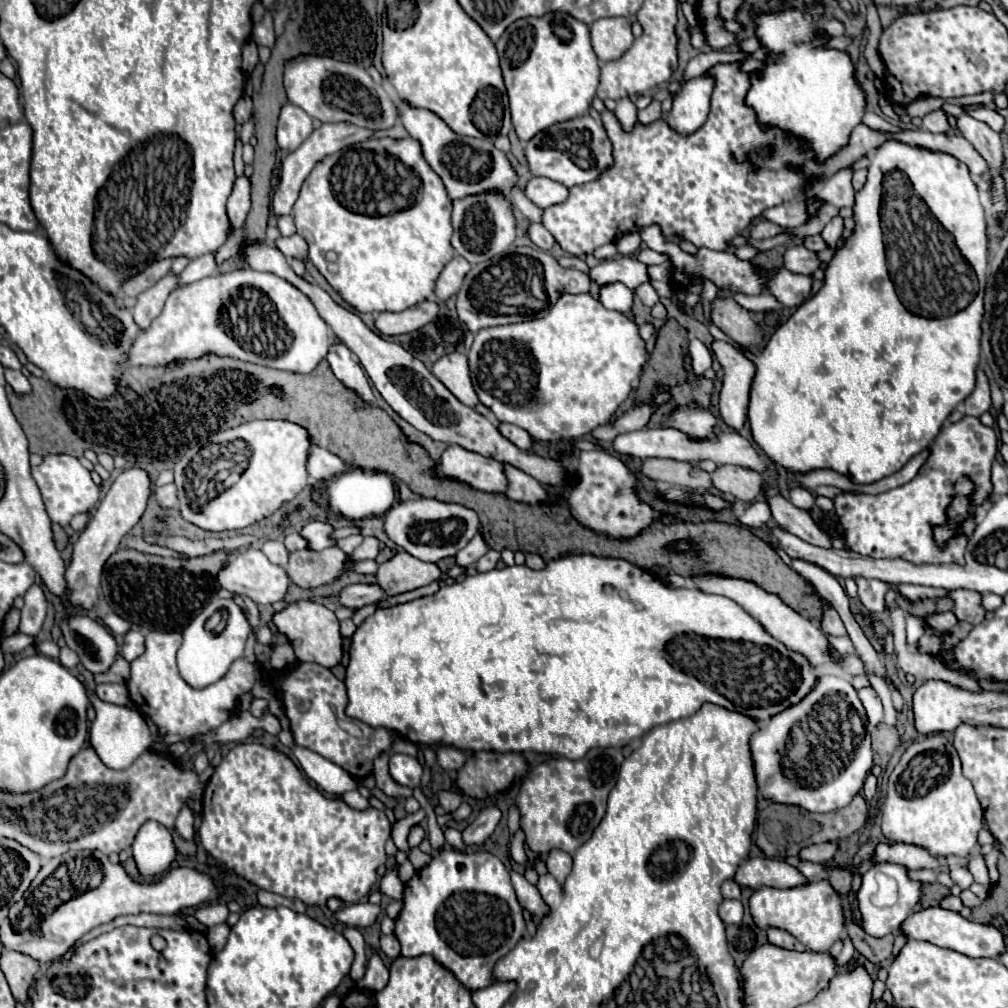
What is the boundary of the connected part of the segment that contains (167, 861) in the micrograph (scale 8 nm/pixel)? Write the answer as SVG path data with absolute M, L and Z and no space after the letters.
M148 820L136 834L132 854L142 876L164 874L176 858L172 834L162 824Z

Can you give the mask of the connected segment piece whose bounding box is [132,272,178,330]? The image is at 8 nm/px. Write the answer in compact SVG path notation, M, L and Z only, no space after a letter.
M168 272L162 280L158 280L154 286L150 286L146 292L142 292L138 296L138 302L132 308L132 314L134 314L136 324L142 330L148 328L148 324L162 312L162 306L164 306L168 294L176 288L176 284L178 284L178 276Z

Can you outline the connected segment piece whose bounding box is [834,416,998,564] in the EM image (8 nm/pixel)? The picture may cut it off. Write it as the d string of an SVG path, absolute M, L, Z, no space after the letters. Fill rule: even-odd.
M964 416L962 420L958 420L954 424L942 426L940 434L930 444L930 460L926 460L926 464L922 464L922 472L918 472L918 476L914 476L914 480L910 480L910 484L902 484L894 490L888 490L888 492L876 494L876 496L852 494L852 492L840 492L838 496L834 496L836 516L838 516L838 522L842 524L842 532L846 532L846 536L842 538L846 548L860 552L864 556L868 554L872 558L902 558L912 564L944 564L944 562L964 564L964 550L976 528L974 514L976 514L978 506L994 500L990 470L992 470L992 462L996 460L996 454L998 454L996 432L992 428L984 426L978 418ZM980 428L982 428L982 442L978 442L974 436ZM962 476L970 478L974 484L974 492L970 494L970 516L966 520L962 520L962 524L958 524L958 536L954 536L954 540L948 540L946 548L938 548L938 544L934 544L934 528L938 524L946 524L946 508L950 506L954 484Z

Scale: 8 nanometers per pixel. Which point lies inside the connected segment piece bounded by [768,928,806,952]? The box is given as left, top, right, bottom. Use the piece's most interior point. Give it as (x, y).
(779, 938)

